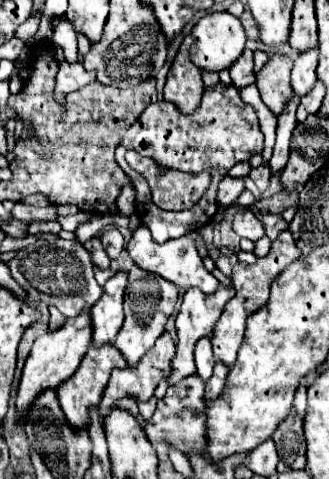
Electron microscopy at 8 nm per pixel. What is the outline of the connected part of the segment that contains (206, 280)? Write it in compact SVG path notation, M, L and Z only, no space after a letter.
M141 224L141 226L131 234L131 240L129 240L129 244L127 244L127 252L129 252L131 260L133 260L139 268L143 268L143 270L147 270L147 272L153 272L153 274L157 274L157 276L163 276L165 280L171 280L171 282L177 284L177 286L183 286L183 288L197 286L201 292L213 294L213 290L217 288L217 280L215 280L215 276L213 276L209 270L205 270L205 266L203 266L203 262L201 262L201 256L197 254L197 248L195 248L197 236L199 236L197 232L189 232L189 234L181 236L181 238L167 240L167 242L163 242L163 244L157 244L157 242L153 242L149 228Z

